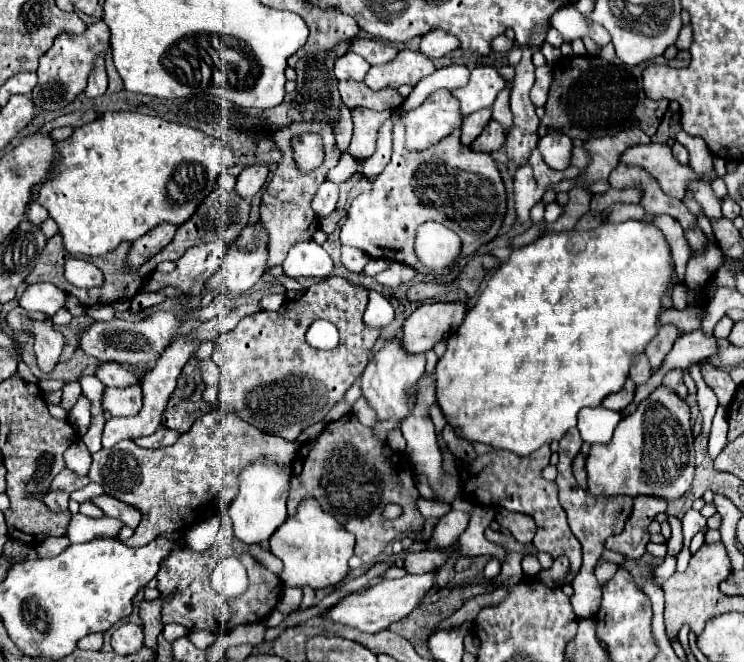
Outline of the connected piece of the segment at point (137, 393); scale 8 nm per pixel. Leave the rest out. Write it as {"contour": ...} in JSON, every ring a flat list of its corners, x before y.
{"contour":[[128,386,126,390,106,388,104,392,104,410,112,416,134,416,142,408,142,388]]}

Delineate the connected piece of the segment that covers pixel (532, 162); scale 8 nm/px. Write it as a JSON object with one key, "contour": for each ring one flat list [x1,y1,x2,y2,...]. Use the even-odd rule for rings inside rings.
{"contour":[[534,148,524,164,518,166,514,176,514,192,516,192,516,218,518,222,526,222,530,218,530,208,540,202,546,188,558,184,566,178,578,178,580,170,570,166,568,170,556,172,546,166,542,154]]}

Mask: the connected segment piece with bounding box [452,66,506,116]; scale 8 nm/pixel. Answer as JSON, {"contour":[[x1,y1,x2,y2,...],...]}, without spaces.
{"contour":[[478,66,470,74,470,82,464,88,452,90,460,102,462,116,468,116,482,108,492,108,496,94,506,86,504,78,494,66]]}

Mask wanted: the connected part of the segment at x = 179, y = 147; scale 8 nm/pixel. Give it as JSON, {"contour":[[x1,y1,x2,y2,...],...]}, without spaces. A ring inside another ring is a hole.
{"contour":[[106,112,94,122,76,128,68,140,58,142,58,148,62,152,62,158,56,162,58,174,40,188,38,204,44,206,48,216,58,224,64,248,72,256,108,254,120,242,134,242,162,222,182,226,214,190,218,174,234,164,232,150,222,140,182,124,136,112],[170,190,174,198,178,198,178,190,184,192,184,202,170,200]]}

